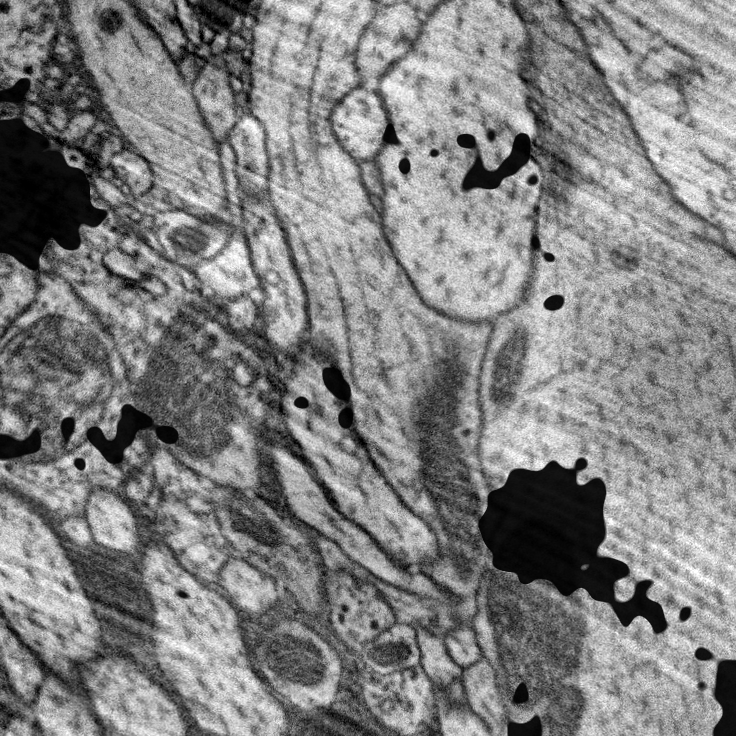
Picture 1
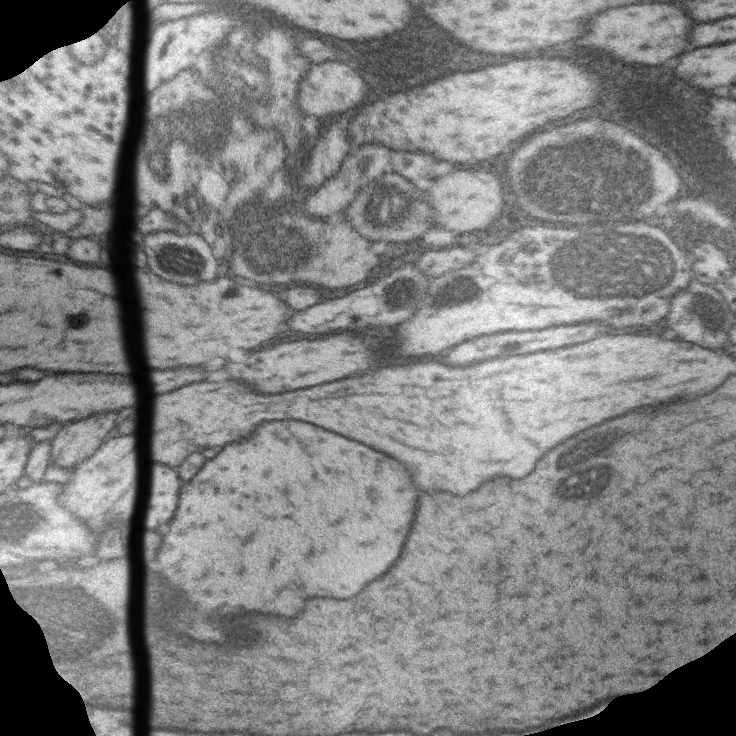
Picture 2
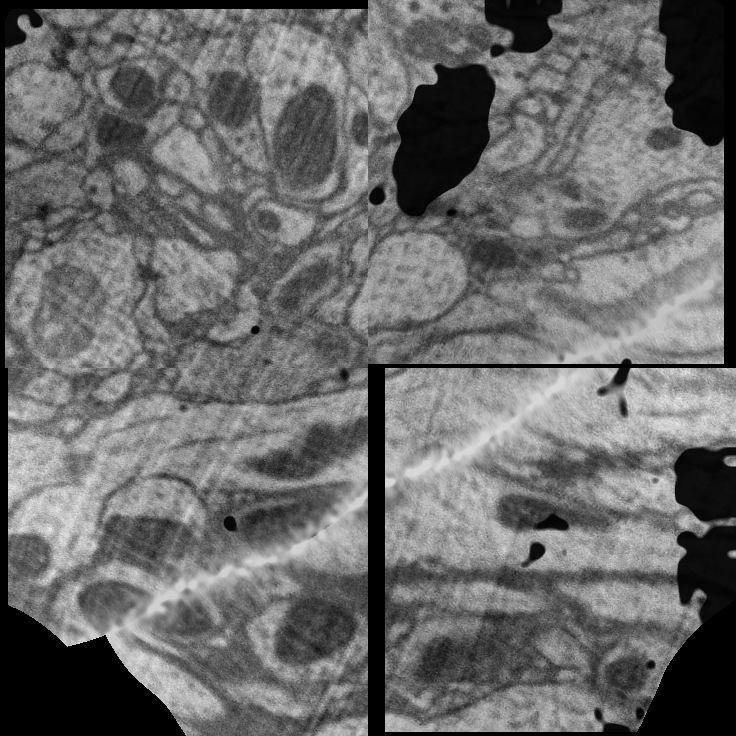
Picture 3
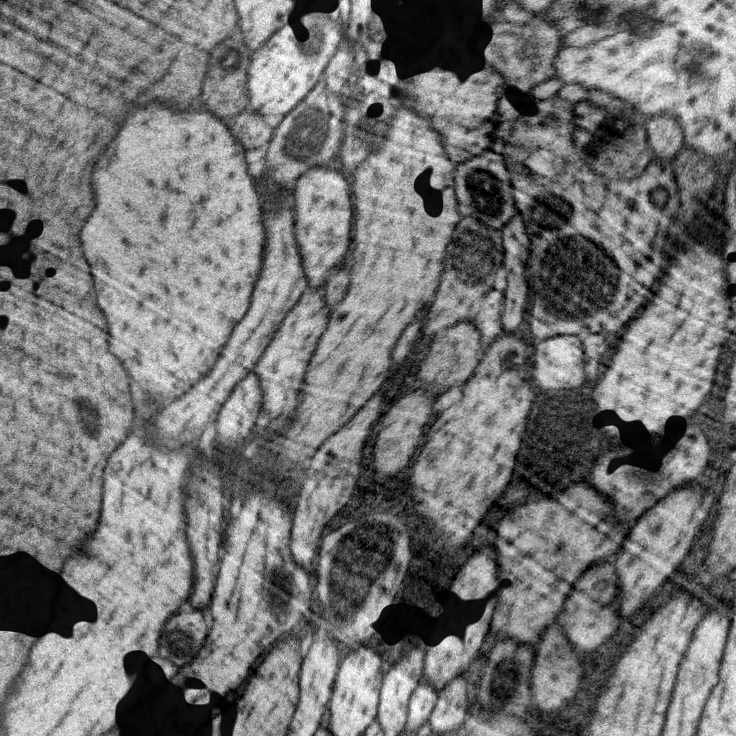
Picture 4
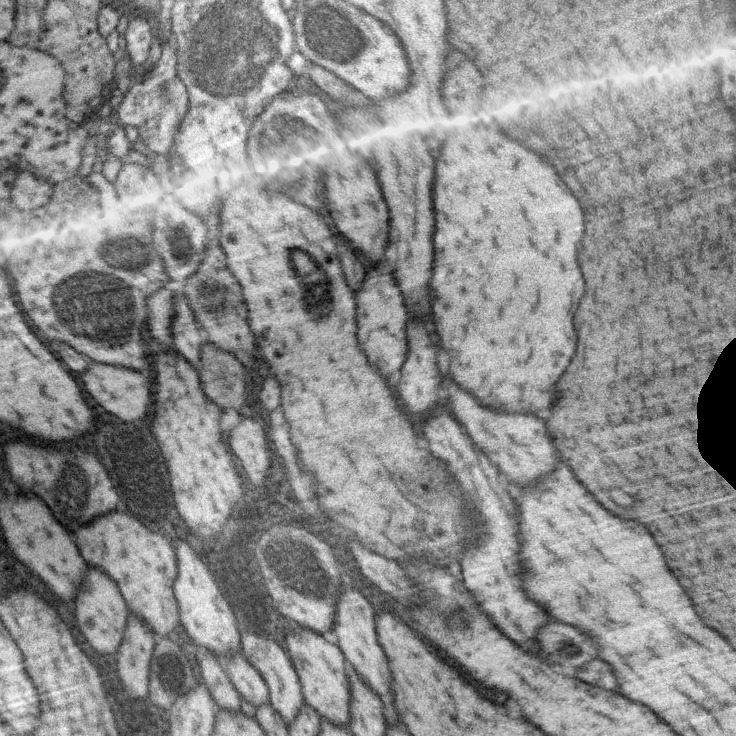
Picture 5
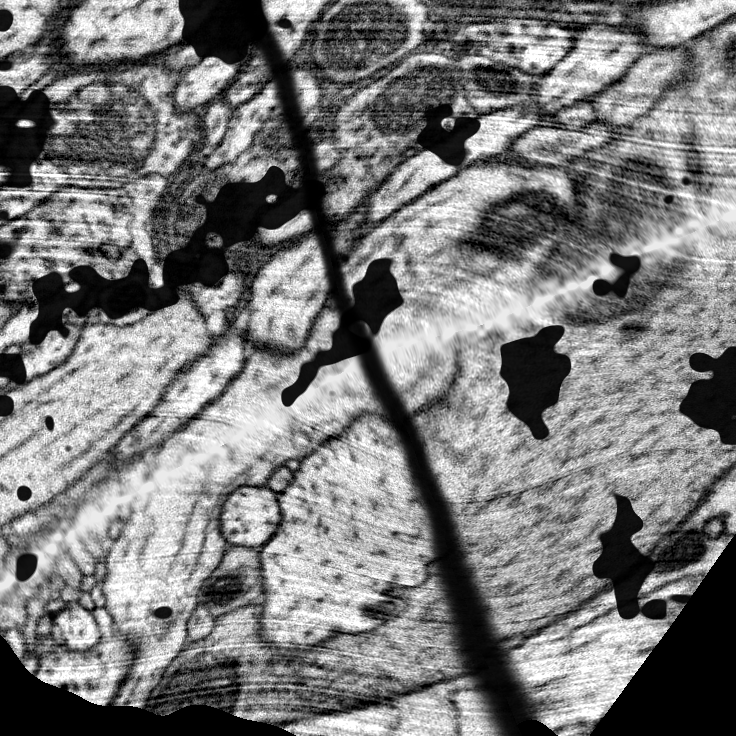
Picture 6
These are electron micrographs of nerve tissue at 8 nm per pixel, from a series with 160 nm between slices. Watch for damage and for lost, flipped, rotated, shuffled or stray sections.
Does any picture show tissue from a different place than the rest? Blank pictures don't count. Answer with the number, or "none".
3

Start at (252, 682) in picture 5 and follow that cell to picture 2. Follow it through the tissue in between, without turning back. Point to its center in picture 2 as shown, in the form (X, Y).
(704, 34)

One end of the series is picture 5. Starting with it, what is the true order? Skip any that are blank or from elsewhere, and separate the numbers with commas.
5, 4, 2, 6, 1

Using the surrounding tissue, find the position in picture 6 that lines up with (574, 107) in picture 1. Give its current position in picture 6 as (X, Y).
(427, 648)

